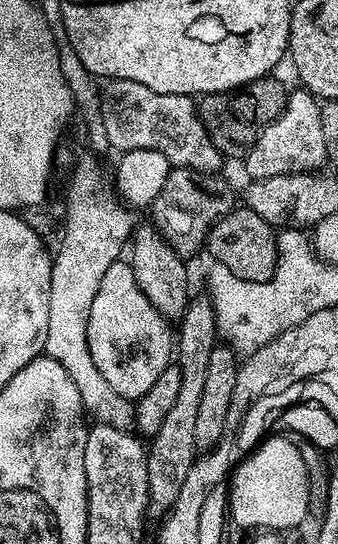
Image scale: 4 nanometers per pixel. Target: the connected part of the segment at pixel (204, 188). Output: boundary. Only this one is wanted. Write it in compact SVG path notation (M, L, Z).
M172 167L166 177L166 185L162 185L162 193L158 193L158 197L151 205L151 222L159 229L160 236L168 242L170 249L174 249L174 253L178 253L181 257L196 255L199 251L203 252L208 241L208 231L210 228L223 215L230 213L233 209L232 187L226 180L219 179L220 177L216 173L207 175L189 167Z

